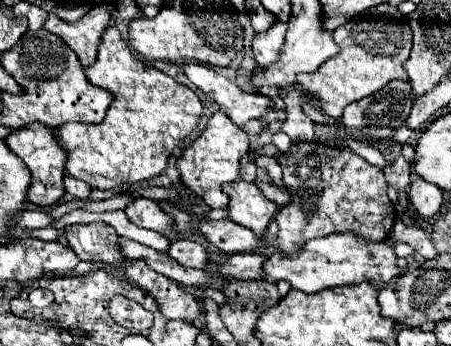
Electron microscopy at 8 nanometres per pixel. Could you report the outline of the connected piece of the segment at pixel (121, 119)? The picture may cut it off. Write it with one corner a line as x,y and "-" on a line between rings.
115,26
105,30
97,60
85,74
91,84
113,92
115,100
101,124
67,122
57,128
57,138
69,152
67,172
99,190
119,188
163,174
171,152
197,128
203,116
199,96
187,86
177,84
171,76
137,60

